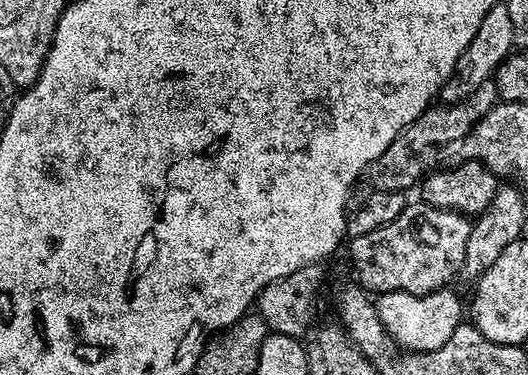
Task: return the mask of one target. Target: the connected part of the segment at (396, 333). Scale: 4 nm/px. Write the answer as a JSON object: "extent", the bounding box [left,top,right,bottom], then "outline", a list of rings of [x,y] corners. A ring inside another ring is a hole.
{"extent":[376,287,463,352],"outline":[[[449,287],[440,288],[423,296],[407,292],[383,292],[377,297],[376,311],[380,322],[388,330],[399,349],[407,352],[435,352],[452,338],[459,324],[463,323],[462,304]]]}

